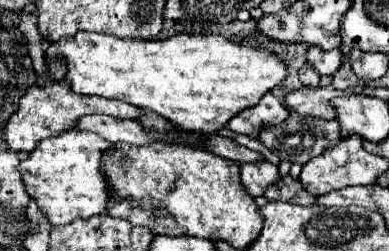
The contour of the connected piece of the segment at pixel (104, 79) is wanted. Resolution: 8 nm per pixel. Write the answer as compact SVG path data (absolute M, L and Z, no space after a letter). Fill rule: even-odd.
M78 32L70 40L64 38L50 44L46 56L48 60L62 58L68 64L66 80L76 94L126 100L132 106L152 110L180 130L194 130L202 134L214 134L224 128L230 118L256 106L266 92L282 84L288 76L284 56L270 50L240 46L218 34L176 34L168 40L124 40L108 34Z

